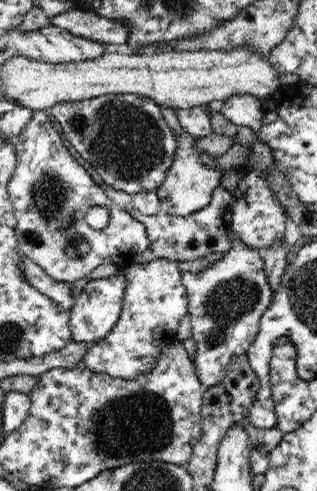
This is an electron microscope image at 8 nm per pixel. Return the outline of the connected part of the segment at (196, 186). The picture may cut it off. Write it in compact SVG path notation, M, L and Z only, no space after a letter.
M161 106L160 113L163 114L164 120L168 121L168 125L175 129L180 145L180 149L176 151L175 161L172 161L171 169L168 169L167 177L164 177L162 185L155 190L160 198L161 212L176 217L192 216L192 213L200 212L200 209L208 207L215 190L220 188L223 172L201 163L200 153L194 145L197 139L183 131L175 116L174 108Z

